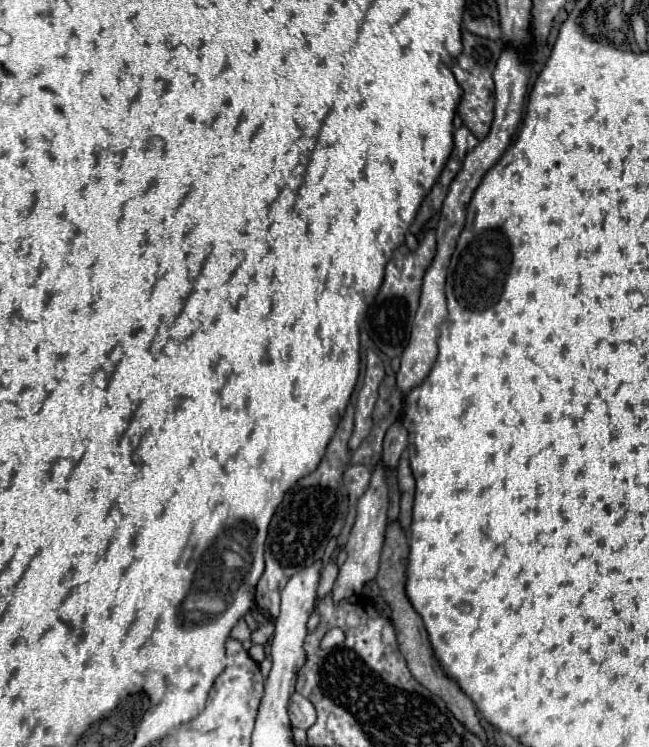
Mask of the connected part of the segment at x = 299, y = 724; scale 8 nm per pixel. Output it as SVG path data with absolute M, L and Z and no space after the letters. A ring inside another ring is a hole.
M298 692L292 694L292 700L288 704L288 714L290 714L292 726L296 726L296 728L308 730L316 722L316 710L314 710L312 702L306 700L304 696L300 696Z

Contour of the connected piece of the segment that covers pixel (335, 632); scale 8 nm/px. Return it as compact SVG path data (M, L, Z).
M332 628L332 630L328 630L328 632L322 636L320 648L328 650L328 648L334 648L334 646L338 646L338 644L342 644L342 642L344 642L344 632L342 632L340 628Z

